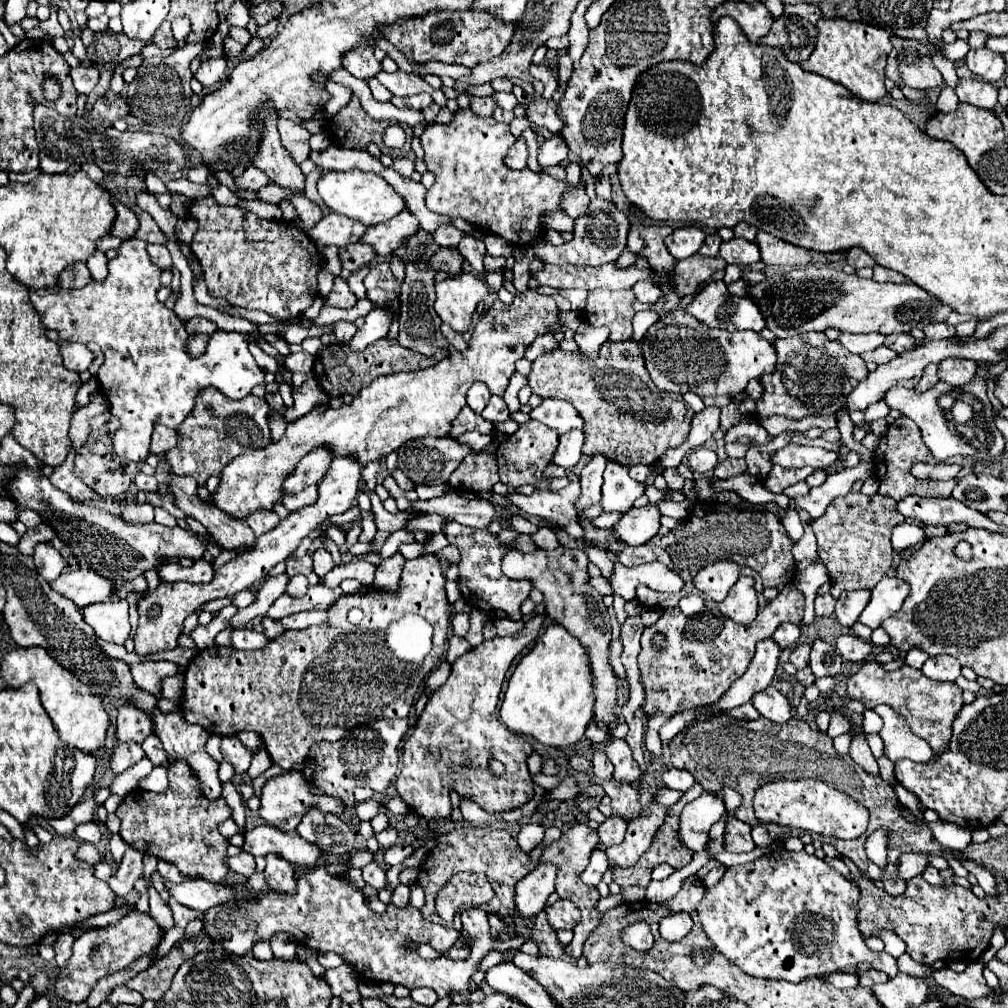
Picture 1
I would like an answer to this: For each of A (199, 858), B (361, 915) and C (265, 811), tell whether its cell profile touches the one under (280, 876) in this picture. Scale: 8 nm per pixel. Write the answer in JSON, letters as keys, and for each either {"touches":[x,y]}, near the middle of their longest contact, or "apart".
{"A":"apart","B":{"touches":[286,892]},"C":"apart"}

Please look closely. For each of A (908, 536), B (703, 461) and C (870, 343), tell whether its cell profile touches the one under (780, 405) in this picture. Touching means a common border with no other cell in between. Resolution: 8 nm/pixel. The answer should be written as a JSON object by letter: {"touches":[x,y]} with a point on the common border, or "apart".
{"A":"apart","B":"apart","C":{"touches":[847,348]}}

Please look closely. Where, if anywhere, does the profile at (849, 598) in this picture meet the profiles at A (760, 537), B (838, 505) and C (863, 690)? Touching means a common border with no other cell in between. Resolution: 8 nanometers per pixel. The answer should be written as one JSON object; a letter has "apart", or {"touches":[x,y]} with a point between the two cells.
{"A":"apart","B":{"touches":[853,590]},"C":"apart"}

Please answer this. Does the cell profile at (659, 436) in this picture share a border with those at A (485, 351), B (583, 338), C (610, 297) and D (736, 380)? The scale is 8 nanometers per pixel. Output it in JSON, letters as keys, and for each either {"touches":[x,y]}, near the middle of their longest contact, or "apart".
{"A":{"touches":[544,353]},"B":{"touches":[597,352]},"C":{"touches":[618,341]},"D":{"touches":[648,372]}}

